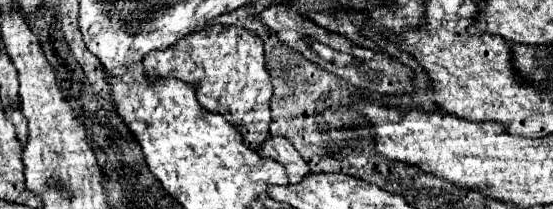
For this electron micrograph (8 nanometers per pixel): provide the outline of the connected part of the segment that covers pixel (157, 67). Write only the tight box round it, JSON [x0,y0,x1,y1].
[143,24,271,148]

